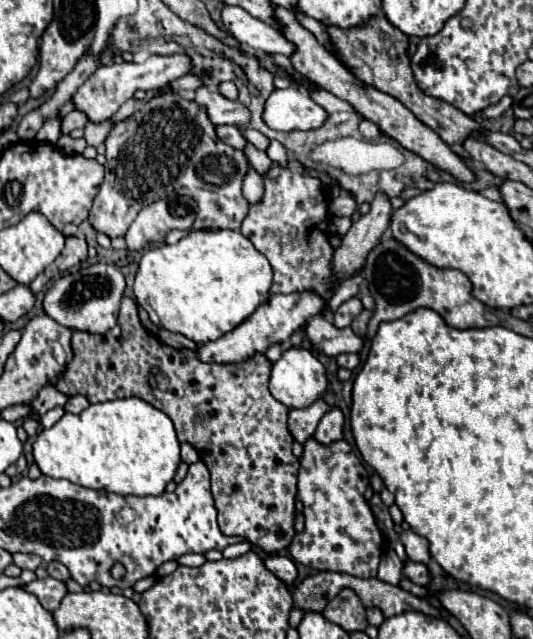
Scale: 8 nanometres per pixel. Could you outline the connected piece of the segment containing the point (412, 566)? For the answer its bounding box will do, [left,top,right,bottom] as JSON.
[404,560,432,586]

